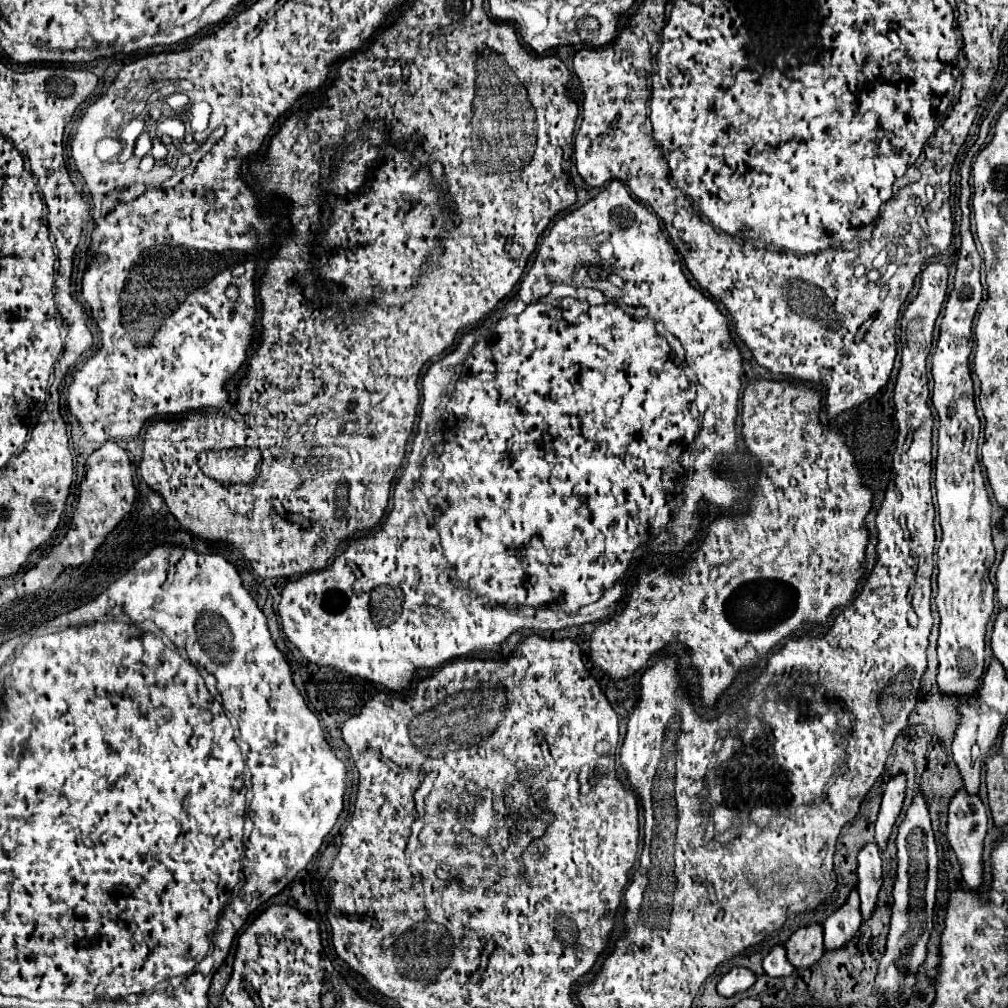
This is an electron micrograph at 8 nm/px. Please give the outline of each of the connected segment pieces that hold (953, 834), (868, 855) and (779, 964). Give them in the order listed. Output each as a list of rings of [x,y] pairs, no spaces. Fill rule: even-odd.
[[[960,789],[954,795],[954,799],[950,801],[948,841],[958,857],[962,879],[970,891],[976,891],[982,885],[982,873],[984,873],[982,851],[984,851],[984,837],[986,837],[986,821],[988,821],[988,815],[986,815],[986,809],[984,809],[980,797],[968,797],[968,793],[962,793],[962,789]]]
[[[872,843],[862,847],[858,853],[858,895],[860,895],[862,921],[872,917],[878,903],[880,887],[882,887],[882,861],[878,847]]]
[[[776,945],[766,957],[764,957],[764,971],[768,977],[788,977],[792,975],[794,967],[786,961],[786,949],[782,945]]]

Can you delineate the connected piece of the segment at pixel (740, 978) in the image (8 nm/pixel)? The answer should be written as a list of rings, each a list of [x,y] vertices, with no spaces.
[[[734,967],[730,973],[722,977],[718,983],[718,995],[720,997],[732,997],[736,993],[742,993],[754,985],[754,973],[744,967]]]

